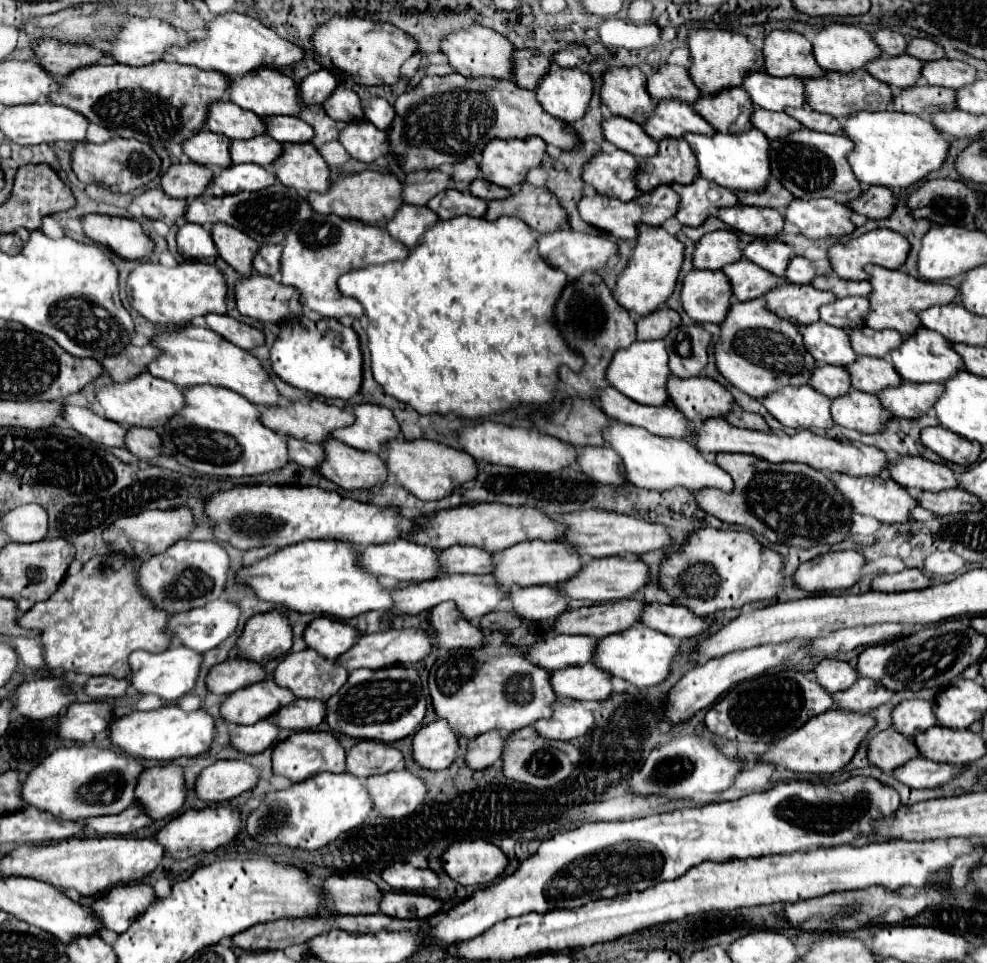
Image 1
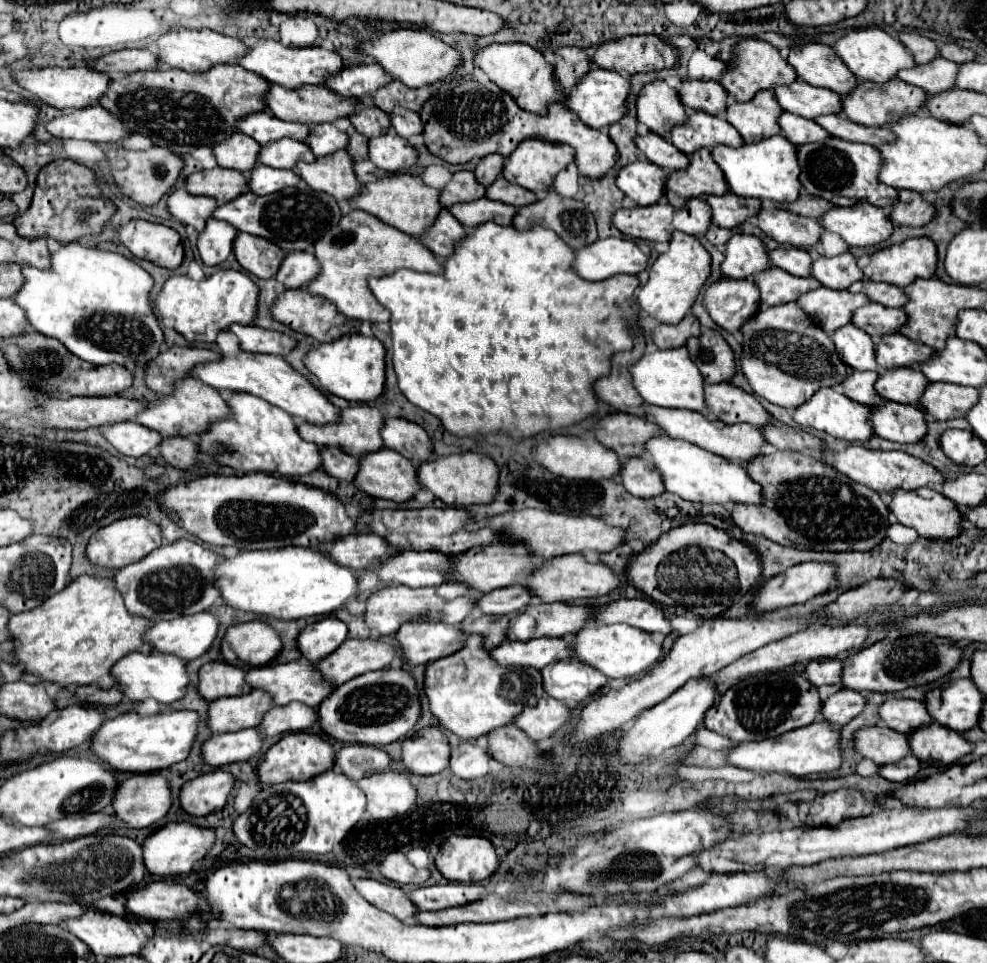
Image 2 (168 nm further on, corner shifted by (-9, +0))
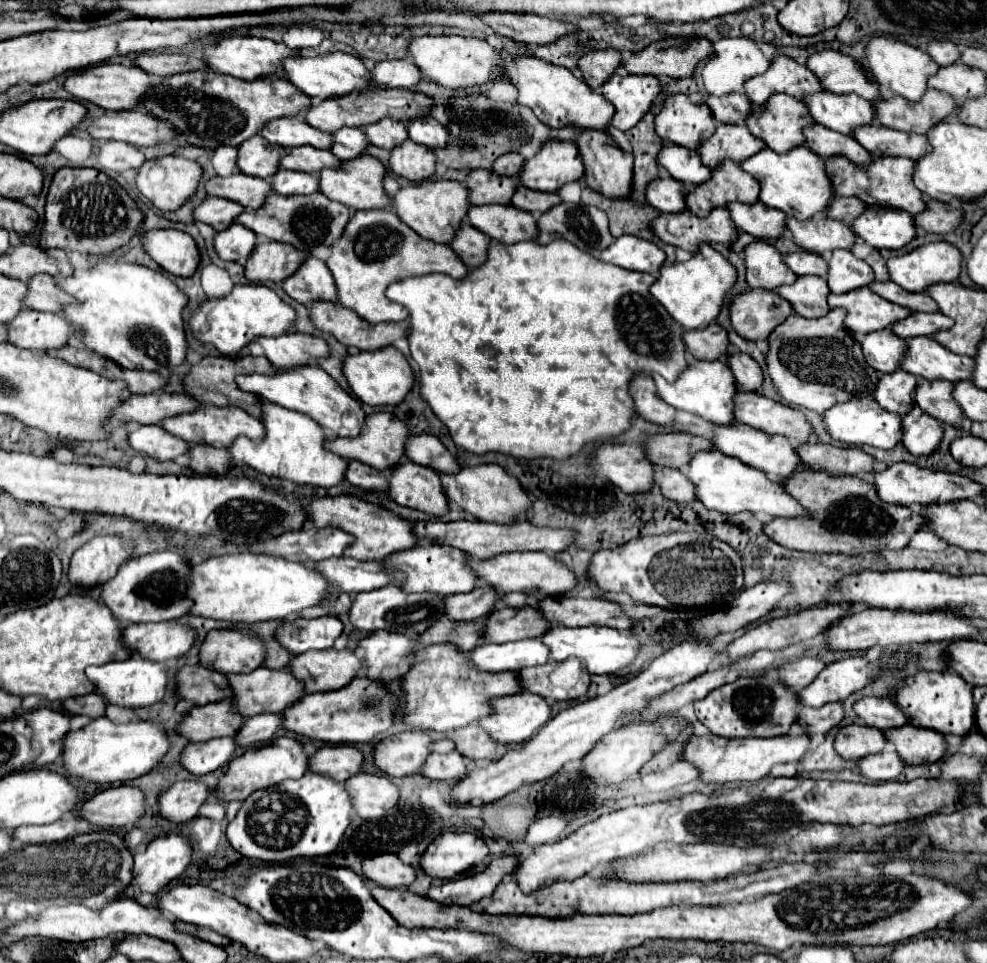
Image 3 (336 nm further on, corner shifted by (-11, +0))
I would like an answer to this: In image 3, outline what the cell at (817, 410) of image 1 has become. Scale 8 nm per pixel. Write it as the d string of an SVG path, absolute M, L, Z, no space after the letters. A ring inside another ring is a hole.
M871 397L837 403L823 413L823 425L833 439L847 445L873 445L879 449L891 449L901 441L901 417L881 409Z

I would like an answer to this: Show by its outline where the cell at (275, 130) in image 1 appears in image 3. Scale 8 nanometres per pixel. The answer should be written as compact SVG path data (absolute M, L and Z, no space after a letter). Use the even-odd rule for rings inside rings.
M343 127L335 133L331 133L331 137L333 137L333 143L331 143L329 151L341 161L347 161L347 159L353 159L353 157L365 153L365 147L367 147L365 133L357 127L351 127L351 129Z

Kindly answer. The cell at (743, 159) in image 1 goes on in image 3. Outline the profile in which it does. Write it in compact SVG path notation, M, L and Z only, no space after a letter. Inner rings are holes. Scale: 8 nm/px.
M805 145L793 147L791 151L781 153L781 155L765 147L753 157L741 161L739 167L759 181L761 185L759 201L761 203L781 209L783 213L787 213L787 217L795 217L799 221L811 219L817 213L823 213L833 197L827 173L823 169L825 161L819 155L815 155L811 149L807 149Z

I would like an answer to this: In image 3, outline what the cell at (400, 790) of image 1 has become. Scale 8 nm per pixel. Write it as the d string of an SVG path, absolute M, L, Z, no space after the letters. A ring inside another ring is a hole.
M357 773L347 779L347 791L353 797L353 807L363 819L379 819L399 801L399 787L385 775Z

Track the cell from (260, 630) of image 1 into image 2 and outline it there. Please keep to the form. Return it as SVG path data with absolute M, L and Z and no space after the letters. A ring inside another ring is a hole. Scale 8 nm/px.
M265 621L233 625L221 639L221 655L229 665L239 665L239 659L251 667L267 665L275 659L281 647L281 637Z

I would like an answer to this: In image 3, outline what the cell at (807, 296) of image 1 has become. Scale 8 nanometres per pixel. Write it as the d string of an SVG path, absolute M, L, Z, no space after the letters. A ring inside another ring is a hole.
M861 287L857 291L849 291L843 295L835 295L831 293L827 297L829 307L843 307L847 311L845 317L845 329L849 333L853 333L857 339L873 333L873 331L881 331L885 327L889 327L891 323L905 319L911 311L905 307L899 307L879 295L875 295L871 289Z

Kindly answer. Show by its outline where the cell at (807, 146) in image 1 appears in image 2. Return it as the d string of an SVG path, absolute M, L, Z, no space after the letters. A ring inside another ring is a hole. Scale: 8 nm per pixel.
M829 137L819 143L801 145L797 151L797 157L799 157L799 165L801 165L799 179L801 179L803 189L809 195L823 197L839 207L849 207L863 199L867 199L871 205L877 205L877 207L891 207L897 201L899 191L877 179L879 171L883 167L883 159L881 159L881 153L877 147Z

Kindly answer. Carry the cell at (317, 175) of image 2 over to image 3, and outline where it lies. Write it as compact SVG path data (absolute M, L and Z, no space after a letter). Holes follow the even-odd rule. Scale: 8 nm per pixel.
M363 153L355 159L343 161L337 169L323 169L319 173L319 189L323 195L327 195L333 201L339 201L351 209L383 209L389 207L389 197L381 185L381 179L385 177L385 167L371 155Z

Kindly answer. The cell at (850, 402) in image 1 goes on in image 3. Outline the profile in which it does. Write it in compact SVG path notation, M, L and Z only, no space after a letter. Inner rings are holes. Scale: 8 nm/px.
M913 407L903 417L903 435L901 443L907 447L913 455L929 455L937 449L939 441L943 437L943 427L937 419L921 411L919 407Z

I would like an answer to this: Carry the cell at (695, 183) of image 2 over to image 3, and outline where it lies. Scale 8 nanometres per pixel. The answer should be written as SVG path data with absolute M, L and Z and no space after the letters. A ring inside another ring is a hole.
M723 161L713 169L711 179L695 185L685 197L685 205L695 215L707 215L715 207L725 207L731 201L755 203L759 195L759 183L739 169L735 161Z

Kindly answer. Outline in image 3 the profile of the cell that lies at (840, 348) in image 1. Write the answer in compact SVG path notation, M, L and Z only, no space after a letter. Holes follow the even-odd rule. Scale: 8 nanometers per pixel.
M889 329L869 333L859 341L863 349L863 357L867 359L867 365L881 373L893 373L899 369L901 355L905 353L903 339L893 335Z

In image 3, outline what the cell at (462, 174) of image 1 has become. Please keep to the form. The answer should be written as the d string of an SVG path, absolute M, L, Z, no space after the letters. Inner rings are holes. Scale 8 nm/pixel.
M505 153L501 157L497 157L497 161L493 163L493 173L497 175L505 175L505 177L511 177L515 173L519 173L521 165L523 165L523 157L519 153Z

